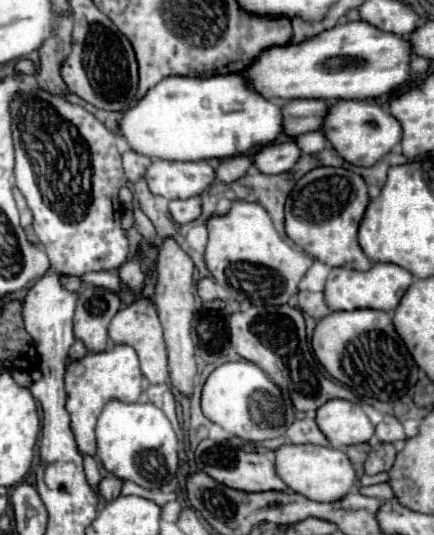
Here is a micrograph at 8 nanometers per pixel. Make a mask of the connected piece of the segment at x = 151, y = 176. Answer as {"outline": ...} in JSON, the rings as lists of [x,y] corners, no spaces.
{"outline":[[[156,159],[144,175],[148,189],[166,199],[188,199],[214,181],[214,169],[206,161]]]}

